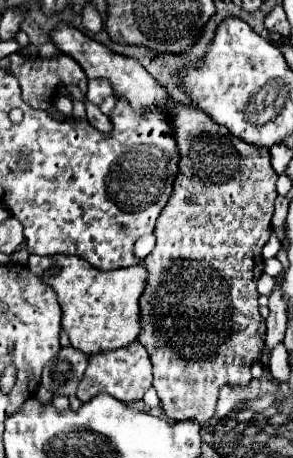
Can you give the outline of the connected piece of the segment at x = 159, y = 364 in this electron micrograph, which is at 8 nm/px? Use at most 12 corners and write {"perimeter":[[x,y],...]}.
{"perimeter":[[55,47],[173,115],[181,173],[143,261],[139,343],[173,421],[213,417],[265,343],[277,173],[139,61]]}

